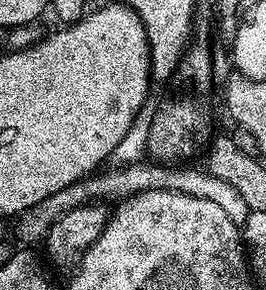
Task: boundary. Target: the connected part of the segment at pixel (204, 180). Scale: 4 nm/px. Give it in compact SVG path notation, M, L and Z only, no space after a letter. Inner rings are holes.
M147 160L110 168L111 170L100 171L91 176L72 183L71 186L63 187L56 194L51 194L43 202L36 203L25 212L20 213L17 222L17 232L21 239L27 242L40 243L44 241L51 226L62 216L63 213L77 209L81 205L96 203L105 200L107 196L113 202L128 199L135 193L146 192L147 190L171 190L172 192L189 194L195 198L207 198L208 201L218 203L226 211L231 222L235 222L237 227L244 227L250 211L246 202L236 189L232 189L223 179L215 179L207 170L199 168L175 168L173 164L162 164Z

